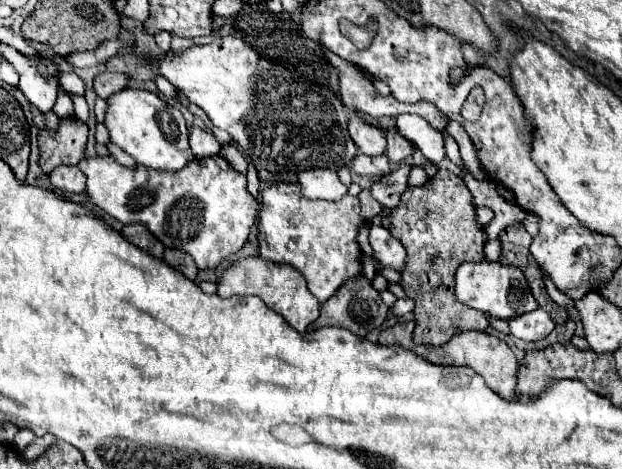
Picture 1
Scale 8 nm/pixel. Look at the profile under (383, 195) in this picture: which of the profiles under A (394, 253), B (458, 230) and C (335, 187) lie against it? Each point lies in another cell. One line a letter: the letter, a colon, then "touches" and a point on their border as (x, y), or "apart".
A: apart
B: touches (400, 199)
C: apart

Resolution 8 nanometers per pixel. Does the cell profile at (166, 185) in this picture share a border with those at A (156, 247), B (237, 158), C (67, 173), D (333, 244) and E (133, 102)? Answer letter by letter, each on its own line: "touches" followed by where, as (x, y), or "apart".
A: touches (148, 229)
B: touches (231, 165)
C: touches (85, 176)
D: touches (258, 208)
E: touches (163, 169)

